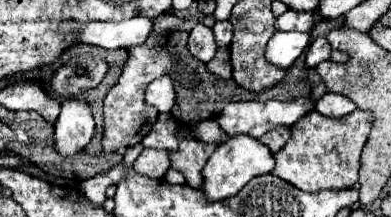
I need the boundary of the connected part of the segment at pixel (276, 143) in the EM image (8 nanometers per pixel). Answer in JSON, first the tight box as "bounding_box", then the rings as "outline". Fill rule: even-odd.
{"bounding_box":[258,129,290,153],"outline":[[[276,129],[276,131],[262,135],[258,141],[264,143],[272,153],[276,153],[278,149],[282,149],[282,143],[286,143],[288,137],[290,137],[290,129]]]}

